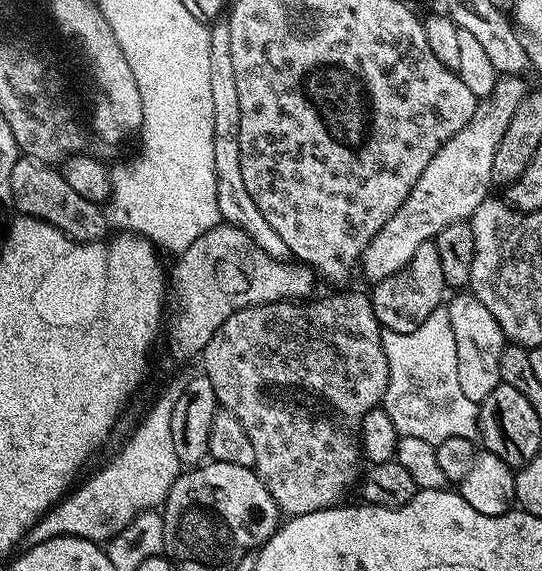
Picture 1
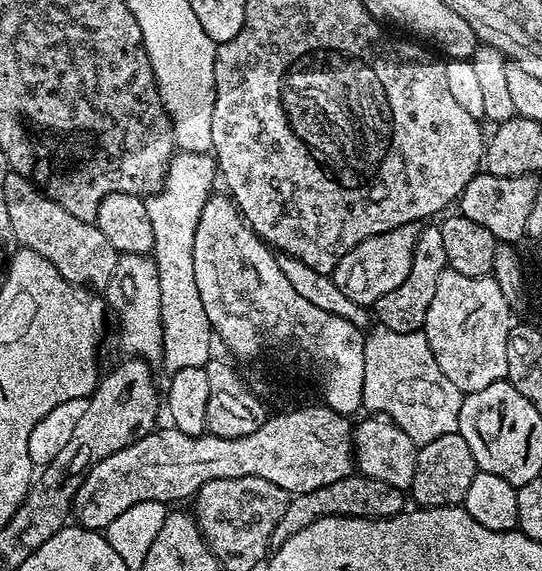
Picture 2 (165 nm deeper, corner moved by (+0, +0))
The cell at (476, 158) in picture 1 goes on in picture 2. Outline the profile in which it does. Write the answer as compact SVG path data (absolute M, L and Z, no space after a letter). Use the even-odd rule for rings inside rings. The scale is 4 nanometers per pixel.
M407 224L358 242L358 246L343 256L330 274L338 290L342 290L350 302L375 306L382 294L390 294L390 290L402 286L406 274L410 274L410 258L414 258L414 242L419 233L416 224Z

